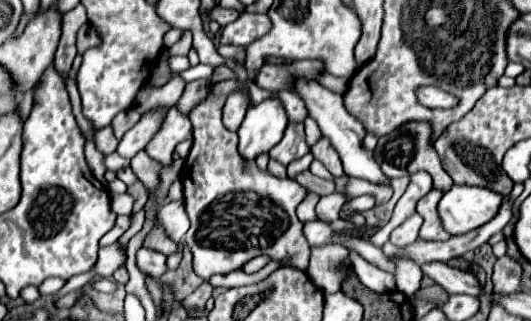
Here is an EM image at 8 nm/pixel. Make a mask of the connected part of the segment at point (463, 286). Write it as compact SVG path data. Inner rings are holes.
M443 262L425 264L425 266L421 266L421 270L429 278L433 278L449 294L469 294L469 296L475 296L475 298L481 298L485 294L479 280L471 272L451 268Z

